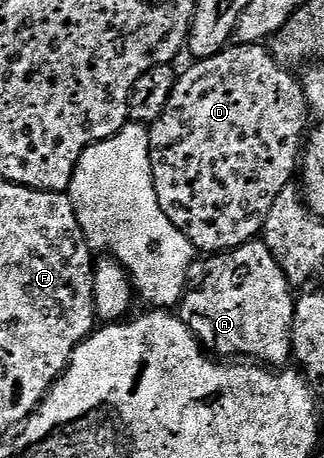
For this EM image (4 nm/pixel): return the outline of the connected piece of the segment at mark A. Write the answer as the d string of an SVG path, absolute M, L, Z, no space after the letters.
M254 239L246 245L212 254L202 263L201 273L205 278L181 298L179 316L202 346L221 359L252 359L269 367L288 366L285 364L290 364L293 355L291 323L295 293L264 242Z

